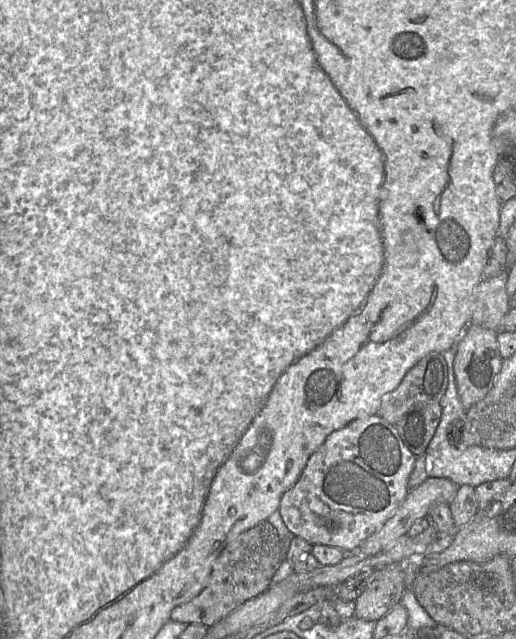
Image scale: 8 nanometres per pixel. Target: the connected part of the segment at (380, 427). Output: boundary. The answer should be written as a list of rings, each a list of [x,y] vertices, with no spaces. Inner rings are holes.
[[[379,415],[354,420],[333,431],[309,457],[295,485],[282,496],[278,511],[295,536],[312,545],[337,547],[346,555],[354,553],[405,501],[415,461],[395,425]]]

